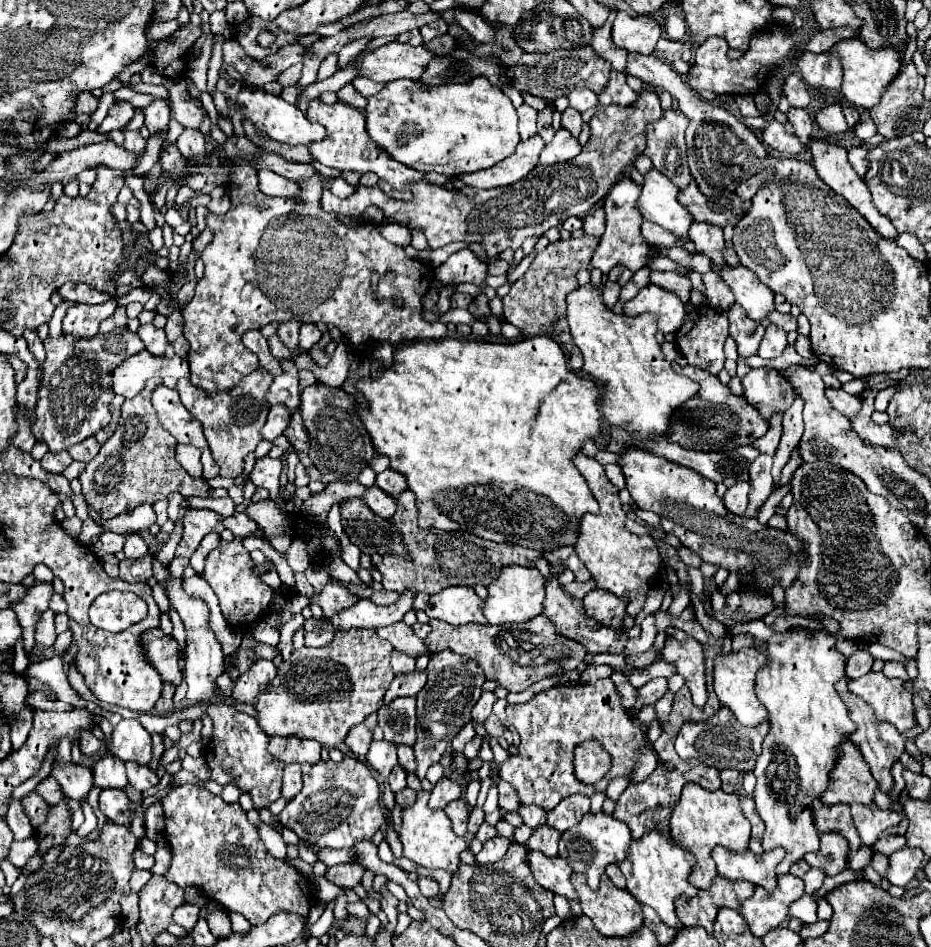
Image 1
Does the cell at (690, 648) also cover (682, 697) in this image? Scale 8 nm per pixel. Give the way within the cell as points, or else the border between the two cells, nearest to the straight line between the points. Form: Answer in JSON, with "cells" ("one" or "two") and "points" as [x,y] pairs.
{"cells":"two","points":[[685,686],[691,691],[693,704],[697,708],[704,708],[708,700],[708,690],[706,689],[706,667],[702,645]]}

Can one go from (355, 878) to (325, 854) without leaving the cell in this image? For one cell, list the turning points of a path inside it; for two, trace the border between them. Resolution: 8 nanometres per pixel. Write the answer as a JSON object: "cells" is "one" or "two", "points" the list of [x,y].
{"cells":"two","points":[[328,867],[338,866],[339,864],[359,862]]}

